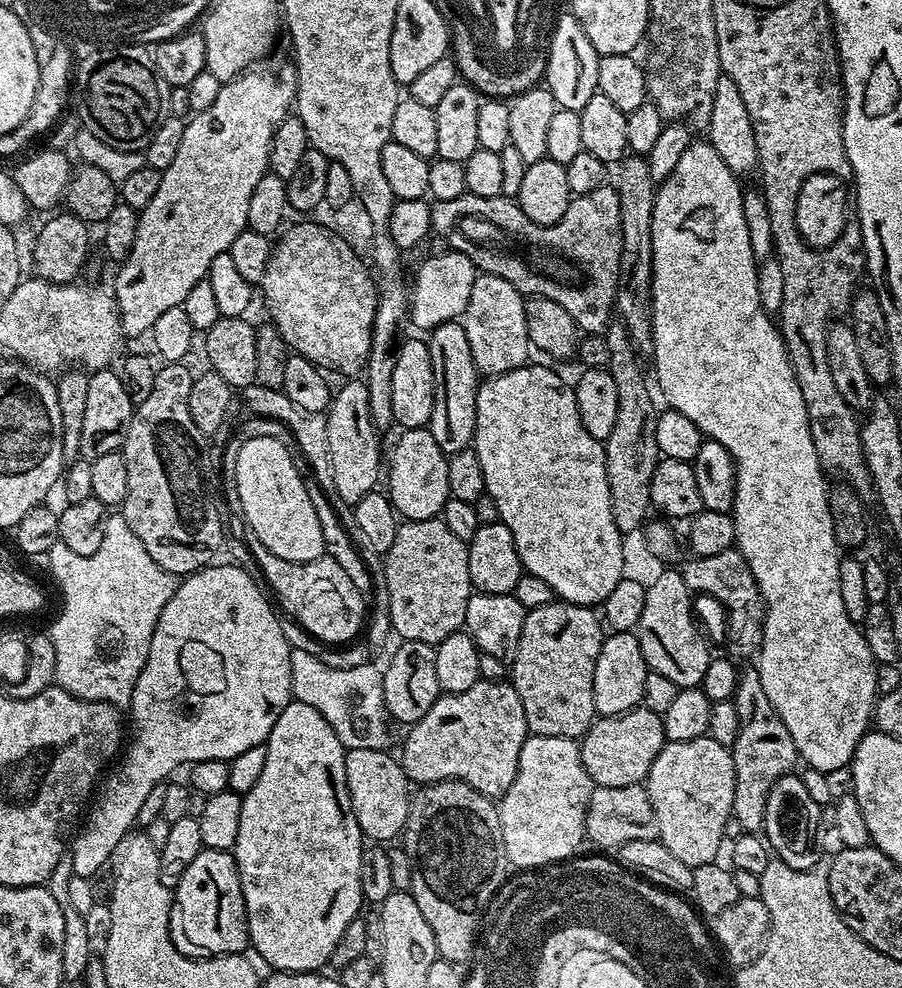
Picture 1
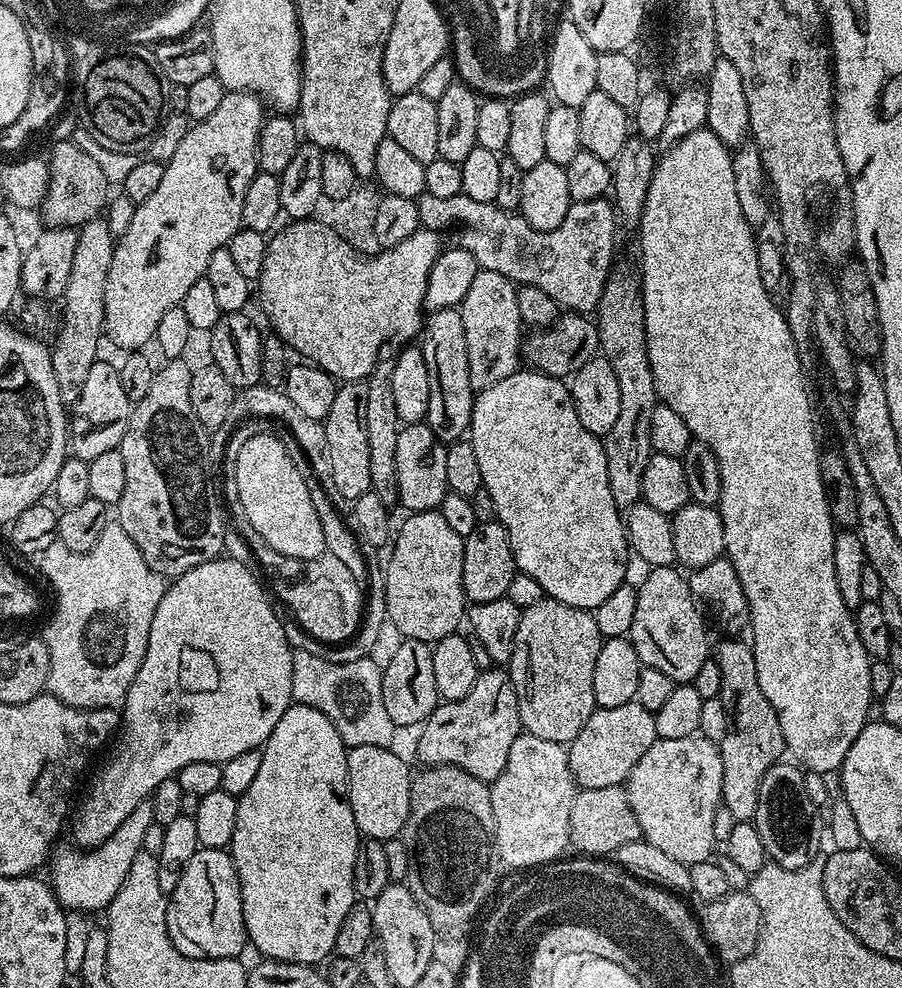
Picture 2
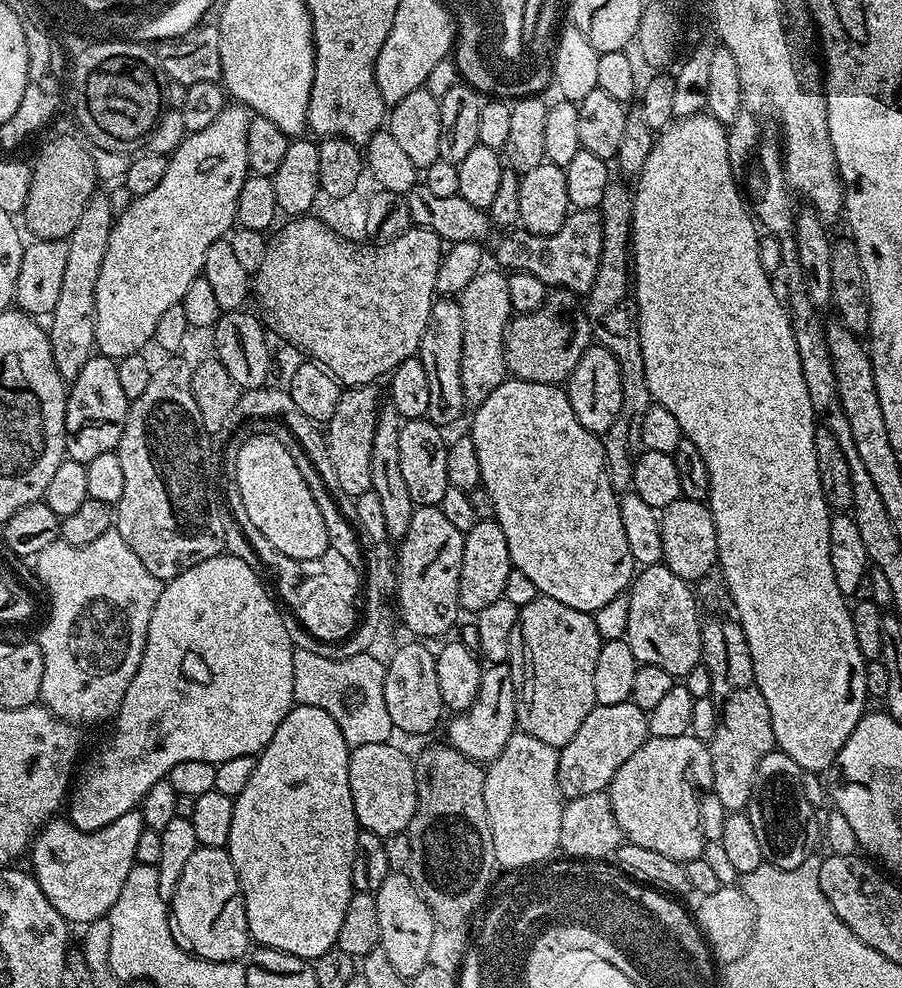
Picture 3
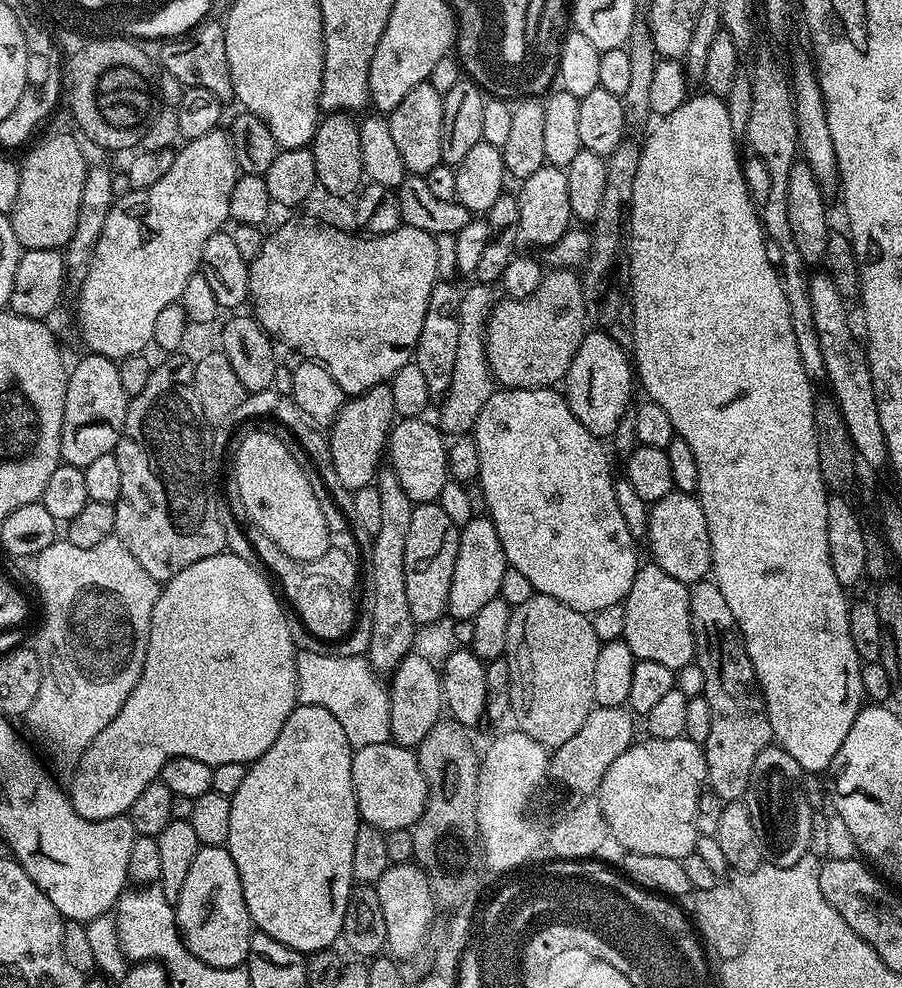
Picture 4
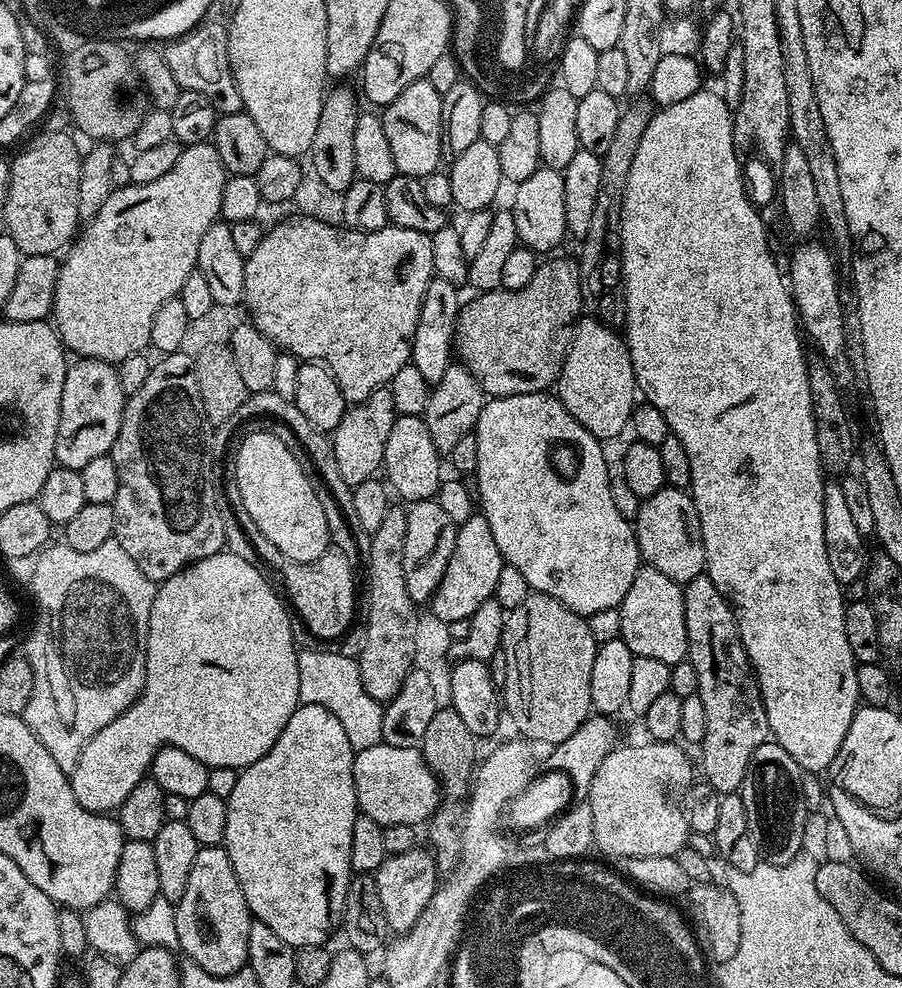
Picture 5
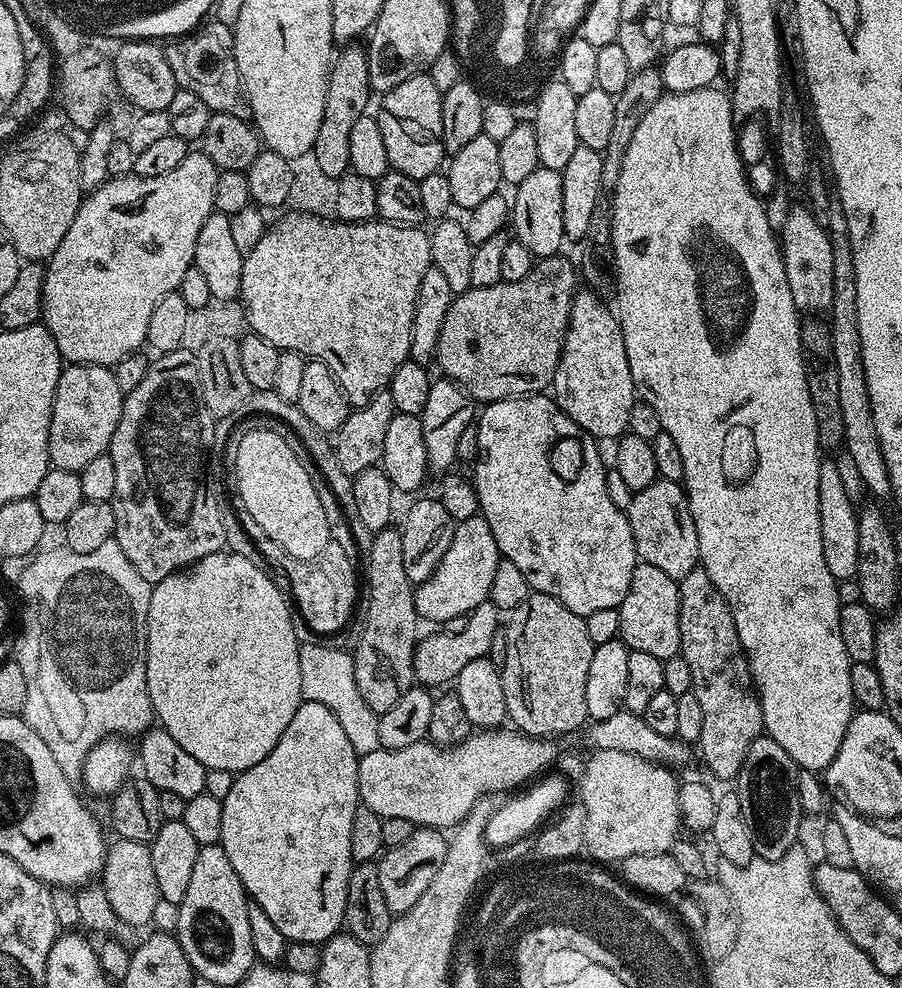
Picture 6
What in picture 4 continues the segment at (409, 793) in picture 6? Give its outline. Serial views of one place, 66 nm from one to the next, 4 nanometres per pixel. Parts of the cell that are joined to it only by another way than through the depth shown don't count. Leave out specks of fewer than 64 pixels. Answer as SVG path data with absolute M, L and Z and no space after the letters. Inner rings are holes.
M395 742L357 748L352 754L352 777L356 805L363 823L387 833L399 828L411 829L422 814L428 791L413 749Z

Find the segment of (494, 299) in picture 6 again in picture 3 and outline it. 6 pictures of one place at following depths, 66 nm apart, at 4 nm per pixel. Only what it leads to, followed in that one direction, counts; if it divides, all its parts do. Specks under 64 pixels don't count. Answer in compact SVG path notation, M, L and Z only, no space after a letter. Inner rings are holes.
M549 291L538 311L517 315L509 323L504 336L504 361L515 379L557 386L567 381L574 366L578 366L578 358L594 344L588 313L576 300L577 293Z

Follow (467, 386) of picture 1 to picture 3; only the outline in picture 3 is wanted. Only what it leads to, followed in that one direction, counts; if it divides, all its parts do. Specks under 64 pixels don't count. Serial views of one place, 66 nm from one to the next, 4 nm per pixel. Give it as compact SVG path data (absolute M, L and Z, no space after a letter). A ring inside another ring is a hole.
M441 295L439 298L432 301L430 306L430 322L428 323L428 329L426 334L422 334L422 342L420 343L419 358L422 362L423 368L426 370L426 379L430 381L430 406L428 407L428 414L426 419L431 424L435 424L437 428L444 430L447 429L447 424L452 424L456 419L459 418L463 412L466 412L464 395L462 394L462 306L460 305L459 299L451 296Z

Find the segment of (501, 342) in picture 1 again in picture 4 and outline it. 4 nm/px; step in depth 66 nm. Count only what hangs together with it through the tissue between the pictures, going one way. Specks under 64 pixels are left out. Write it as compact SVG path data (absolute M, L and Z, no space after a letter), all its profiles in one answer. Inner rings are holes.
M472 282L467 289L463 289L460 297L460 325L458 326L458 354L454 357L454 370L450 378L450 390L442 398L444 404L440 408L440 420L438 424L449 437L455 438L461 434L468 434L476 427L476 419L482 410L482 406L489 400L494 391L492 371L488 368L488 359L484 353L484 330L488 322L488 316L498 303L498 296L495 296L493 285Z

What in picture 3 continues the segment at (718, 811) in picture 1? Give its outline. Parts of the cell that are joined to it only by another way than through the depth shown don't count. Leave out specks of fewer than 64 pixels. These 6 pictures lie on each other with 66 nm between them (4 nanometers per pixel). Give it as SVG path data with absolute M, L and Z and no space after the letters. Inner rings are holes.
M691 734L682 738L649 738L614 774L606 791L623 839L646 846L666 858L681 862L698 860L704 854L700 825L702 790L712 786L712 749Z

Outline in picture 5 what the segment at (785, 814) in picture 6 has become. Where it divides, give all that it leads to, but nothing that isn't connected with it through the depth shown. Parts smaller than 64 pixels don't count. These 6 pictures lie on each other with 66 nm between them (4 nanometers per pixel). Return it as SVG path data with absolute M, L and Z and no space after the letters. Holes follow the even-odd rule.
M766 742L750 754L750 766L746 766L746 778L739 793L742 802L746 802L750 834L754 834L754 842L758 842L763 863L782 866L805 847L804 831L808 828L810 809L802 794L801 775L798 762L794 762L780 744Z

